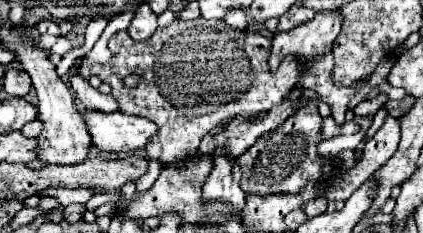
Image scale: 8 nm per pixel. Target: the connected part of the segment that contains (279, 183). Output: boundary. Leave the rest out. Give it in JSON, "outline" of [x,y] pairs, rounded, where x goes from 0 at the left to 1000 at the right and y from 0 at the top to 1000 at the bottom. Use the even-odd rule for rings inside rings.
{"outline":[[[728,438],[695,498],[686,498],[662,549],[624,575],[600,618],[600,627],[610,627],[610,644],[600,661],[591,644],[582,644],[563,678],[563,704],[577,738],[572,815],[600,815],[600,807],[582,807],[582,798],[600,798],[596,773],[605,773],[605,833],[704,824],[723,781],[757,781],[761,678],[747,652],[747,627],[761,601],[757,532],[761,532],[761,506],[752,489],[752,446]],[[695,730],[704,730],[704,738],[695,738]]]}

